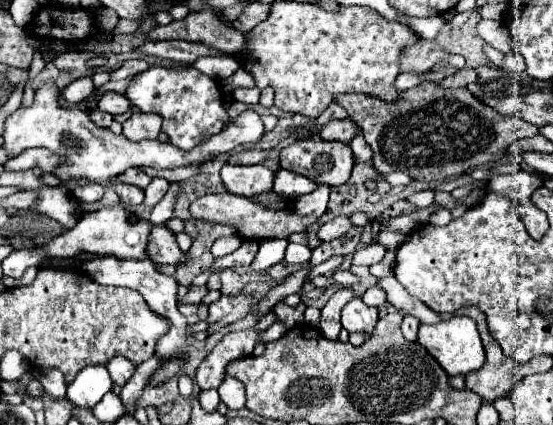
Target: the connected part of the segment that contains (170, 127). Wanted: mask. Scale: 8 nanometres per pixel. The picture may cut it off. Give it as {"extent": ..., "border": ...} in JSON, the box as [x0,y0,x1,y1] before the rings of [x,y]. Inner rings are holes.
{"extent":[125,67,229,151],"border":[[[149,67],[147,71],[135,75],[129,81],[125,97],[143,113],[159,113],[163,117],[161,131],[169,135],[169,141],[173,145],[185,151],[193,149],[203,139],[209,139],[209,135],[219,133],[229,121],[229,115],[221,103],[217,83],[211,77],[197,71],[195,67]]]}

